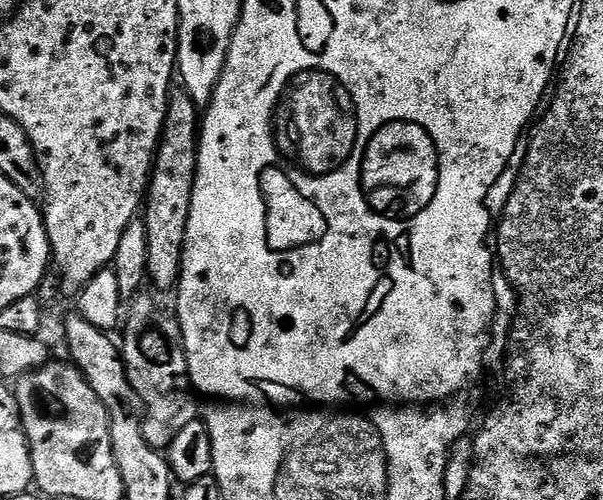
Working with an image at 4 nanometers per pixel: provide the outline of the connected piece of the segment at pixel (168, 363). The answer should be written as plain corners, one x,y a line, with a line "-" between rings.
153,288
138,294
129,305
126,314
129,318
124,328
124,340
122,339
126,374
144,405
142,434
150,447
161,451
169,449
177,433
185,425
197,421
200,416
199,399
187,368
182,328
179,326
177,313
173,311
176,304
168,298
165,291

